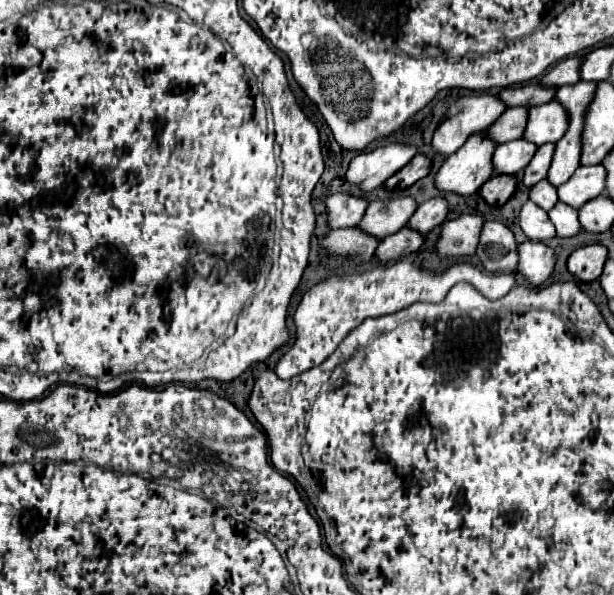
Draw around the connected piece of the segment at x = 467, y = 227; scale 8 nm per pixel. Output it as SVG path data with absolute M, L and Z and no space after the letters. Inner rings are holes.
M463 214L455 220L447 220L441 226L443 230L437 242L437 254L441 258L475 254L483 224L485 224L485 218L479 214Z

